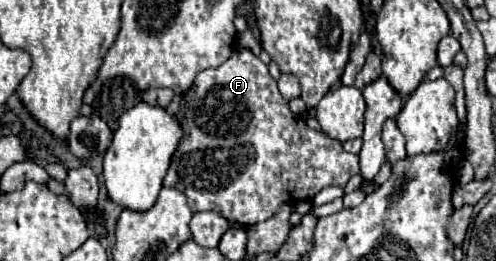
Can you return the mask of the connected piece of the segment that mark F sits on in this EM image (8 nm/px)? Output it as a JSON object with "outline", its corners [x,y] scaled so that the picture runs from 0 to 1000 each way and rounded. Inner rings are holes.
{"outline":[[[492,180],[476,188],[444,257],[411,264],[395,287],[391,333],[371,364],[371,395],[355,448],[367,479],[367,533],[347,594],[331,709],[367,732],[379,755],[387,816],[431,808],[456,839],[512,862],[544,839],[573,778],[625,770],[641,732],[665,709],[698,716],[706,678],[726,655],[722,594],[694,579],[685,540],[625,494],[613,448],[585,425],[540,257]]]}

